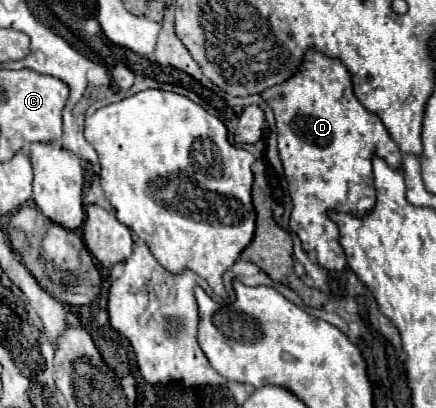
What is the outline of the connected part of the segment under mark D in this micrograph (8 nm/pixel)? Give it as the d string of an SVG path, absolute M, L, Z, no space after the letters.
M307 49L303 55L301 69L281 85L265 89L261 97L275 113L277 123L277 143L279 157L283 161L285 179L289 183L289 195L293 201L289 227L301 239L303 251L315 259L315 263L327 271L347 269L345 253L339 245L339 229L331 221L329 213L351 213L355 217L363 217L375 207L375 187L373 187L373 155L387 161L389 167L401 169L401 151L397 143L391 139L389 131L381 123L381 119L367 111L351 91L351 75L347 67L337 59L315 49Z

